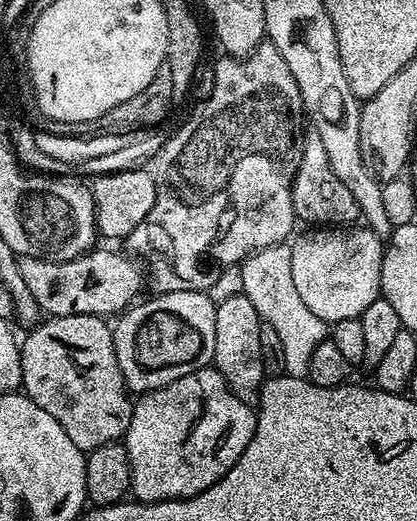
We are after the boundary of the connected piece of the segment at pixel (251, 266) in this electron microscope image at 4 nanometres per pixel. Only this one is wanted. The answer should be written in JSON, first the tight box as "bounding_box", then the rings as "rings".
{"bounding_box":[241,243,329,378],"rings":[[[287,243],[272,245],[250,254],[241,263],[243,273],[243,294],[259,312],[262,322],[273,326],[282,340],[284,372],[293,378],[306,378],[310,361],[319,343],[326,340],[329,333],[328,324],[319,319],[307,303],[299,296],[292,278],[291,249]]]}

